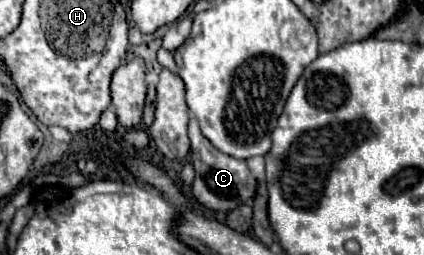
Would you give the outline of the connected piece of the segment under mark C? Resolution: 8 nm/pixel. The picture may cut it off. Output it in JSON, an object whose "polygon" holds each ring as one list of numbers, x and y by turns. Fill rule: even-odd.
{"polygon":[[190,117,188,123,188,137,190,137,190,161,196,169,196,179,192,183,192,195,196,197,198,203,202,203,204,207,212,209,212,211,232,211,234,207,238,207,240,203,246,203,254,197,256,191,256,179,250,175,250,169,246,167,246,163,242,159,224,155,222,151,218,151,200,131,198,127,198,119]]}

